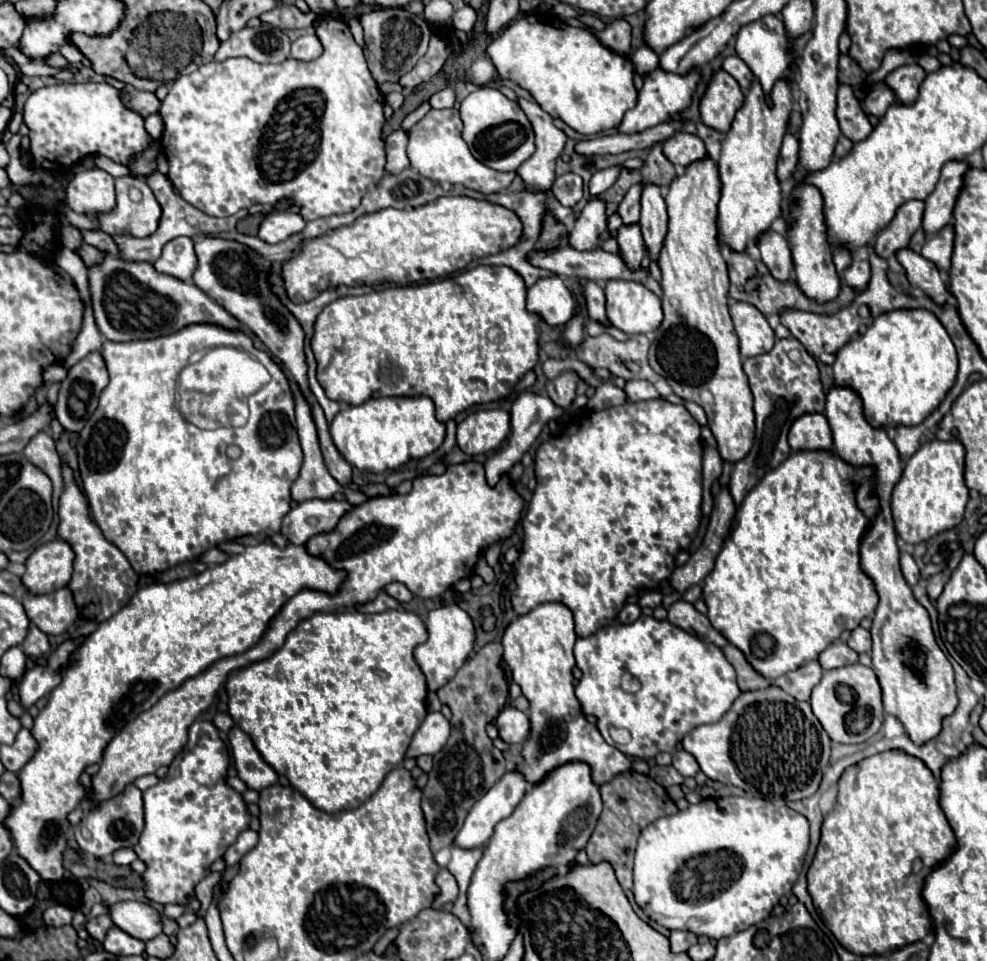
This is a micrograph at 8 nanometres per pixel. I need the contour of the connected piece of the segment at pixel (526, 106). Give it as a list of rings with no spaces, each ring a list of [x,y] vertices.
[[[519,98],[517,104],[533,124],[537,144],[535,154],[523,162],[517,172],[527,186],[533,186],[535,190],[547,190],[555,180],[555,158],[561,154],[567,136],[553,126],[553,118],[537,102]]]

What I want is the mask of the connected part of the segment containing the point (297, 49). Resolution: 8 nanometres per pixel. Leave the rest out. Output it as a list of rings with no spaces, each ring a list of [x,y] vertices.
[[[309,32],[309,34],[305,34],[293,42],[291,58],[301,60],[301,62],[311,62],[311,60],[321,56],[321,50],[323,50],[323,46],[321,46],[319,38],[313,32]]]

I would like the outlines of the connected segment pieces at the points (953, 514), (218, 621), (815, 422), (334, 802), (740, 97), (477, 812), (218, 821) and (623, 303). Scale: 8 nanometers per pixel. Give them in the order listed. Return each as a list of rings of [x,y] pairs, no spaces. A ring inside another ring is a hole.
[[[929,440],[907,460],[901,480],[893,488],[891,510],[897,534],[909,542],[933,538],[961,524],[969,490],[965,486],[965,446],[959,440]]]
[[[275,544],[247,546],[245,552],[229,556],[221,564],[209,566],[205,572],[169,582],[149,584],[135,592],[127,606],[115,612],[109,620],[89,634],[87,642],[73,654],[71,666],[65,670],[61,684],[49,694],[47,706],[35,718],[31,734],[39,742],[39,752],[27,762],[21,772],[21,802],[11,804],[11,814],[5,826],[11,830],[11,838],[19,848],[19,854],[41,874],[43,880],[61,880],[65,870],[61,866],[61,854],[69,846],[65,834],[69,828],[67,814],[85,798],[85,790],[79,782],[79,774],[85,766],[101,760],[107,742],[133,718],[149,710],[163,694],[175,690],[191,676],[197,676],[207,666],[221,658],[237,656],[255,646],[269,628],[269,622],[279,610],[301,590],[317,590],[325,594],[337,594],[347,580],[345,570],[333,568],[325,558],[307,552],[307,546],[287,544],[283,548]]]
[[[803,414],[789,428],[791,450],[833,450],[829,422],[823,414]]]
[[[357,610],[315,612],[311,618],[301,620],[287,634],[283,646],[279,650],[275,650],[269,658],[253,662],[245,668],[233,670],[227,676],[225,690],[229,696],[229,702],[227,702],[229,714],[235,720],[235,724],[251,736],[251,740],[253,740],[255,748],[259,750],[259,754],[263,756],[263,760],[267,764],[271,764],[275,772],[285,774],[289,778],[291,786],[295,790],[301,790],[301,794],[305,794],[305,798],[309,798],[309,802],[313,802],[313,806],[317,806],[319,810],[325,810],[325,812],[357,808],[357,806],[361,806],[361,802],[365,802],[369,796],[373,796],[379,790],[387,772],[405,760],[405,752],[409,748],[409,742],[411,742],[417,726],[423,722],[423,718],[427,714],[427,704],[425,704],[427,680],[413,658],[413,650],[419,644],[423,644],[425,640],[427,640],[427,628],[415,612],[407,612],[407,610],[385,610],[379,614],[361,614]]]
[[[719,70],[713,74],[713,80],[699,104],[701,118],[709,128],[727,134],[743,102],[745,94],[741,92],[737,80],[725,70]]]
[[[513,768],[513,770],[507,770],[501,780],[495,782],[493,788],[489,788],[489,792],[485,796],[481,796],[477,800],[477,806],[473,806],[473,810],[469,812],[469,818],[465,818],[465,826],[461,828],[461,832],[457,834],[457,846],[461,848],[477,848],[477,846],[487,846],[491,834],[493,834],[493,828],[499,820],[507,818],[515,806],[521,802],[521,798],[525,796],[525,790],[527,790],[527,778],[525,774],[519,770],[519,768]]]
[[[195,722],[189,728],[189,742],[171,762],[167,776],[159,780],[157,786],[147,788],[143,792],[145,830],[137,846],[133,846],[133,850],[147,864],[147,872],[143,872],[145,894],[153,902],[159,904],[175,902],[189,906],[187,896],[193,894],[195,884],[207,876],[207,866],[223,856],[223,852],[227,850],[227,846],[235,842],[239,832],[249,828],[251,816],[245,808],[241,794],[237,794],[233,788],[225,784],[227,768],[229,768],[229,750],[221,740],[219,730],[211,722]]]
[[[609,280],[605,286],[607,318],[625,334],[655,332],[663,322],[661,300],[635,280]]]

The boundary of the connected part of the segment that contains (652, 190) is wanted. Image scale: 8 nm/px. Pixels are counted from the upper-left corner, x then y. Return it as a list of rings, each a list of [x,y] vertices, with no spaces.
[[[647,184],[643,190],[639,222],[641,222],[641,232],[643,232],[643,240],[649,250],[649,256],[651,260],[657,262],[669,228],[667,228],[665,200],[663,200],[661,188],[655,184]]]

